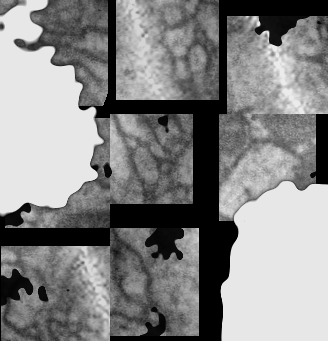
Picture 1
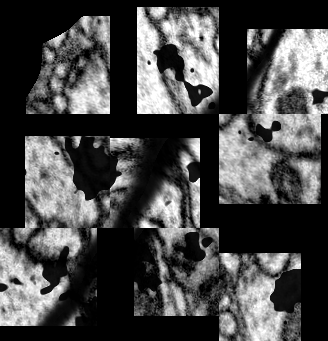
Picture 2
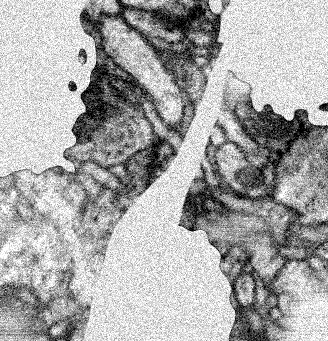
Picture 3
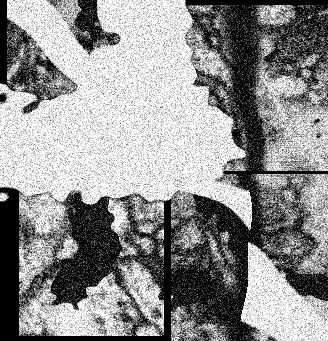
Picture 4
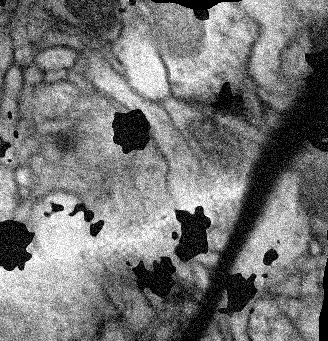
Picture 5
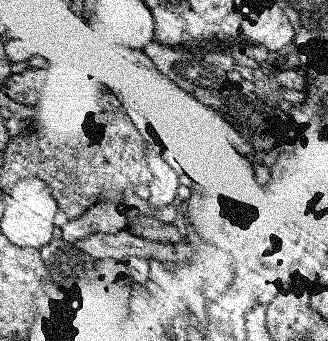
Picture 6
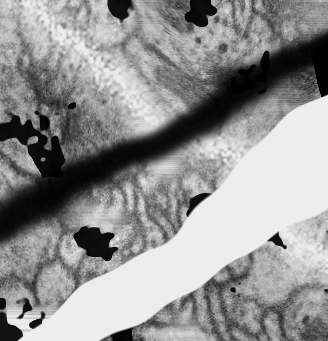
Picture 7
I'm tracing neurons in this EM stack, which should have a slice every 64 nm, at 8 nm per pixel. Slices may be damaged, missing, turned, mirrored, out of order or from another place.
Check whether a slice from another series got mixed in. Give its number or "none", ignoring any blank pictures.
2

